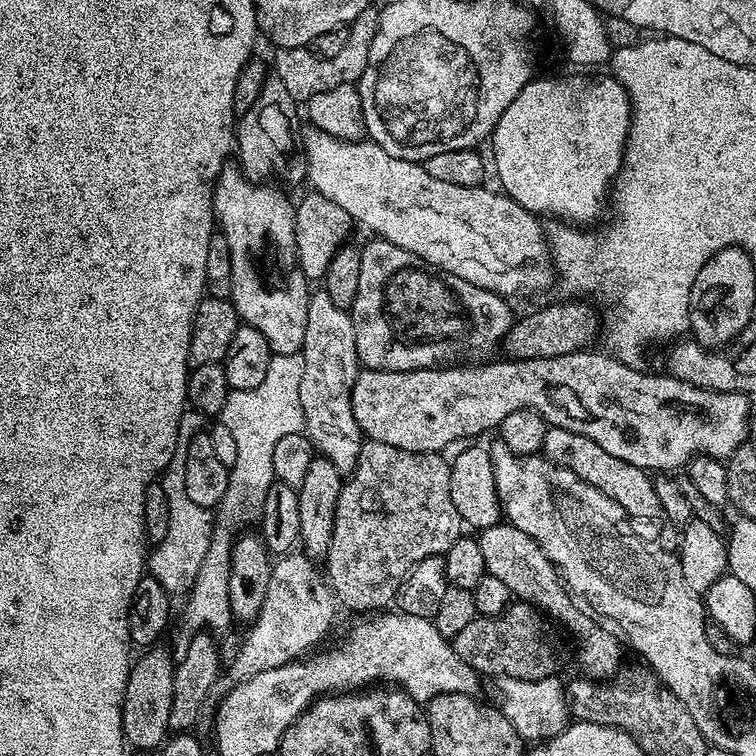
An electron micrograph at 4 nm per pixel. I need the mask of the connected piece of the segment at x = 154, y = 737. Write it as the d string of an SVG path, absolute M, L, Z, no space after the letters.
M148 650L140 661L133 663L128 669L124 681L124 739L136 748L159 749L165 743L170 729L170 702L174 694L174 661L167 651Z

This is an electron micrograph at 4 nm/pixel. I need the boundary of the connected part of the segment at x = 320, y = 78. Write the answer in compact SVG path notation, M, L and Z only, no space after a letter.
M370 6L366 10L362 10L362 14L358 14L358 18L353 20L348 28L348 37L346 38L346 46L342 46L339 54L334 54L334 58L322 58L312 53L311 47L307 48L281 48L275 54L276 68L274 64L274 75L282 78L282 82L286 85L286 90L295 98L297 102L306 102L310 98L314 98L314 94L322 94L322 90L330 90L334 86L342 86L343 84L356 84L362 78L362 74L366 70L366 58L370 58L370 45L374 43L374 34L378 34L378 22L380 21L380 8Z

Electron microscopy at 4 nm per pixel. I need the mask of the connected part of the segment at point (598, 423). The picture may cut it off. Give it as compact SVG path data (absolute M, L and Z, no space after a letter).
M581 350L554 358L530 358L529 360L496 358L491 362L476 362L471 366L441 366L439 368L423 368L413 372L391 372L390 370L364 368L356 373L356 381L352 387L354 418L358 422L361 433L374 442L386 442L386 446L394 446L398 450L443 453L446 442L471 441L472 436L480 436L483 432L490 431L491 428L492 431L499 429L506 414L514 414L514 410L534 410L543 418L545 424L553 428L570 430L574 434L582 434L586 438L590 438L590 442L598 442L598 446L602 446L602 450L614 454L614 458L622 458L622 462L630 462L630 466L638 466L652 474L664 474L669 470L676 470L672 468L683 469L696 456L712 456L715 460L724 460L730 454L734 454L734 450L738 450L738 446L742 446L749 439L748 419L752 416L752 408L748 405L751 404L749 397L745 396L743 392L715 392L714 390L699 388L690 382L682 382L667 374L655 376L652 372L636 372L640 370L631 364L623 364L607 351L592 351L596 350Z

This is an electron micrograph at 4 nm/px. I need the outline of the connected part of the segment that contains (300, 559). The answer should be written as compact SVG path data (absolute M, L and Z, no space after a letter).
M300 550L281 555L273 563L269 589L261 612L247 629L249 632L244 636L239 657L217 679L217 693L229 692L233 684L240 684L262 670L274 670L301 659L311 653L317 647L315 644L331 630L338 601L327 579L323 575L316 576L316 564L313 557Z

